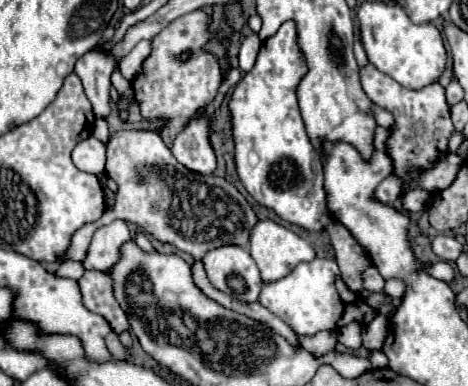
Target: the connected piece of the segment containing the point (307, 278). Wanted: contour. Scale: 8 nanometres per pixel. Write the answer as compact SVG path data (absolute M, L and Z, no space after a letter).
M315 257L313 261L299 263L287 277L265 283L259 303L285 321L301 337L311 337L319 331L341 329L349 323L359 323L363 327L369 325L377 315L377 311L369 307L359 293L353 293L345 285L337 261L331 257Z

